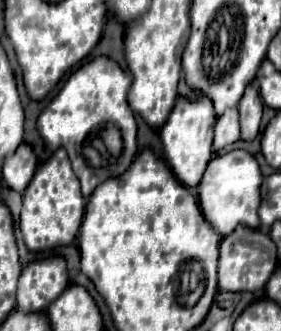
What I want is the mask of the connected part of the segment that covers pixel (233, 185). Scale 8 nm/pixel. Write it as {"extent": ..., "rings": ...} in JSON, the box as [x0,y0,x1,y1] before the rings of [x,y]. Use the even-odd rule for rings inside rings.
{"extent":[197,150,263,236],"rings":[[[231,150],[225,154],[217,154],[209,162],[203,180],[197,186],[197,196],[205,218],[215,226],[215,230],[221,236],[231,234],[239,224],[245,224],[249,228],[259,228],[261,222],[257,216],[257,206],[259,206],[261,180],[263,176],[259,164],[247,150]]]}

